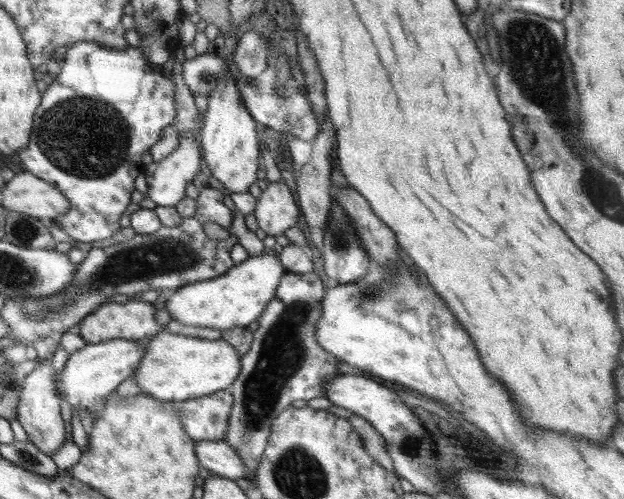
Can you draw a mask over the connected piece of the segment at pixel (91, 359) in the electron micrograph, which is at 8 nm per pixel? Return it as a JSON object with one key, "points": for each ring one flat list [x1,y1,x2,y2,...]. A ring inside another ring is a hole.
{"points":[[118,338,80,348,70,355,64,368,54,376,59,398,63,398,79,410,86,407,99,408,106,397,116,392,122,382,136,374,136,368,144,358,148,341,148,338,142,341]]}

